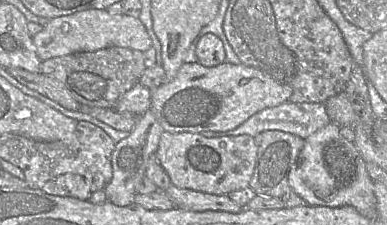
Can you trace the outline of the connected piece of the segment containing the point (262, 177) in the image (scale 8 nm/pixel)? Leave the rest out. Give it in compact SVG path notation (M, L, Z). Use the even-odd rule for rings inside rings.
M265 131L254 137L257 145L257 161L249 188L260 196L278 198L285 208L307 205L289 186L289 174L301 152L305 139L281 131Z

